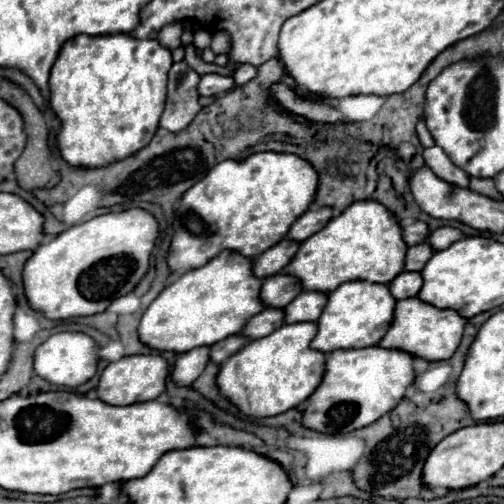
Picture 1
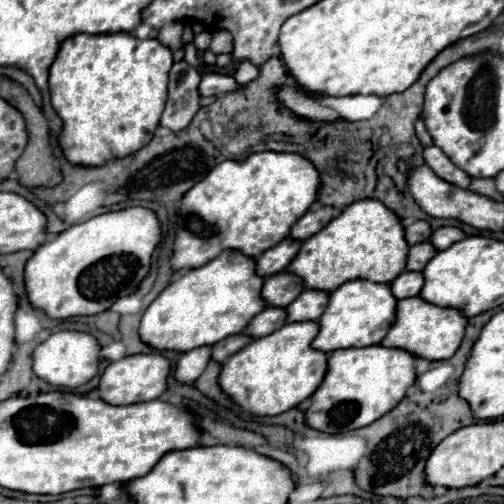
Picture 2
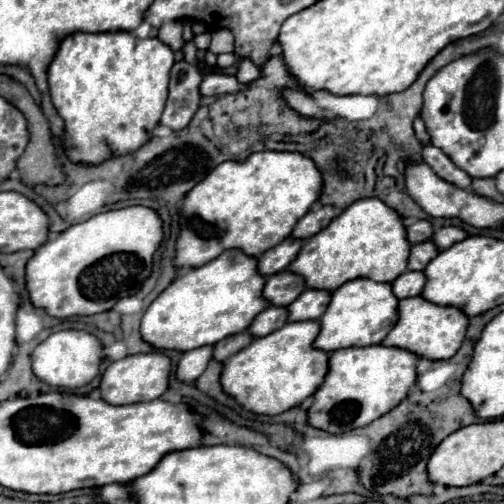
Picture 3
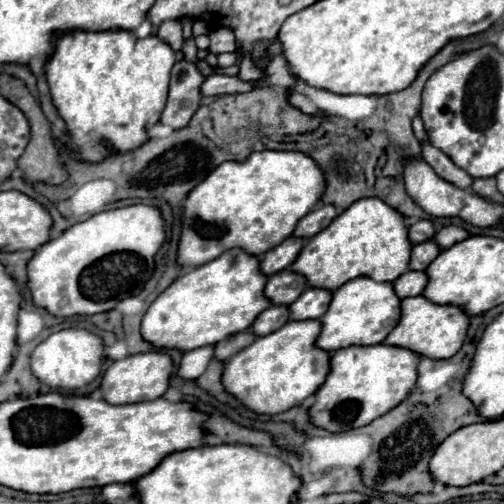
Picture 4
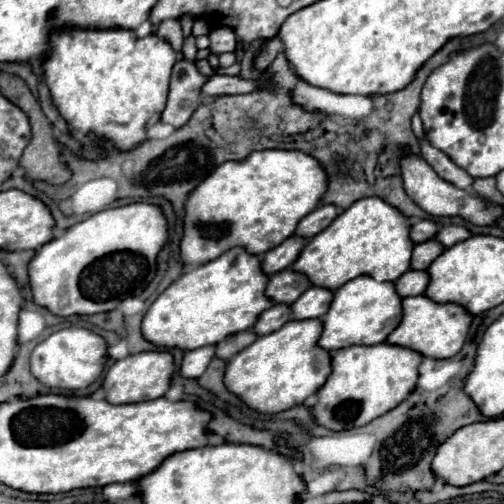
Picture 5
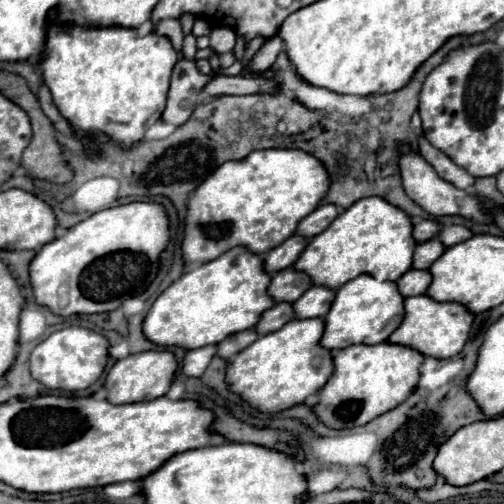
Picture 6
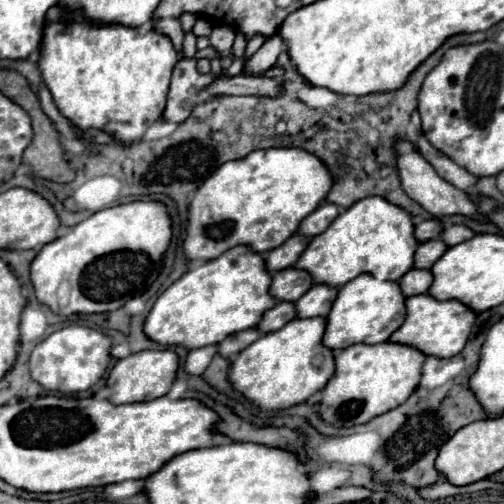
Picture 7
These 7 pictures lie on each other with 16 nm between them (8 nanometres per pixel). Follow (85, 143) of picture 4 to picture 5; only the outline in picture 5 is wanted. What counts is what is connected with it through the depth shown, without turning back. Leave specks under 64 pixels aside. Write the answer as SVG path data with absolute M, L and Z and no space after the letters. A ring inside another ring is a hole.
M60 28L50 32L48 52L42 60L44 82L50 88L54 106L68 120L68 126L74 134L74 140L82 144L84 156L98 156L98 136L106 136L116 142L118 148L134 148L146 138L146 128L160 120L160 114L166 106L168 82L172 66L176 64L176 52L170 42L158 34L148 34L146 38L136 36L134 30L126 28L106 28L106 30L88 30L88 28Z

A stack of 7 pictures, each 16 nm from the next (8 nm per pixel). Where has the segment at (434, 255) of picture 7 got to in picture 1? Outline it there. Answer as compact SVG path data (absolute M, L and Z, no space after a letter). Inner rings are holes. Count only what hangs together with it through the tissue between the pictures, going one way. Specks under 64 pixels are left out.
M428 242L412 246L406 254L406 268L404 270L422 270L426 266L426 262L432 258L432 254L434 254L434 248Z

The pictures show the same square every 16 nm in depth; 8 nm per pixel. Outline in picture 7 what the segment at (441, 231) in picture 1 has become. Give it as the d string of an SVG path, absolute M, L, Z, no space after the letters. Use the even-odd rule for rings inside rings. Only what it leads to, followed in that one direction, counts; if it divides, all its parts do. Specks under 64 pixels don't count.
M450 226L442 232L442 240L446 242L446 246L456 246L460 242L466 242L474 236L474 230L470 230L468 226Z

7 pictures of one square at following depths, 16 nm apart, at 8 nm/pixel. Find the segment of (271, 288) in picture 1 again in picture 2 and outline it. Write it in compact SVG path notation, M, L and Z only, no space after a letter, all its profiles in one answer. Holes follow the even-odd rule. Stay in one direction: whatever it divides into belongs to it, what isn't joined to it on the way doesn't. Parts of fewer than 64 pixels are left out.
M278 272L276 276L268 276L262 288L262 298L270 306L282 306L286 308L296 296L304 292L304 282L296 274L290 272Z

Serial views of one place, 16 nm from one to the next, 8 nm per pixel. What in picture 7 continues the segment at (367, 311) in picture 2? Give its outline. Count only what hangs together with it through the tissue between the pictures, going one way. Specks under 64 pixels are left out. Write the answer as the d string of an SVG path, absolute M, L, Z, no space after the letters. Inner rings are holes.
M360 274L338 290L338 298L330 314L326 316L328 326L324 332L324 346L342 350L352 344L378 344L386 342L406 320L406 296L398 282L376 280L372 274Z

